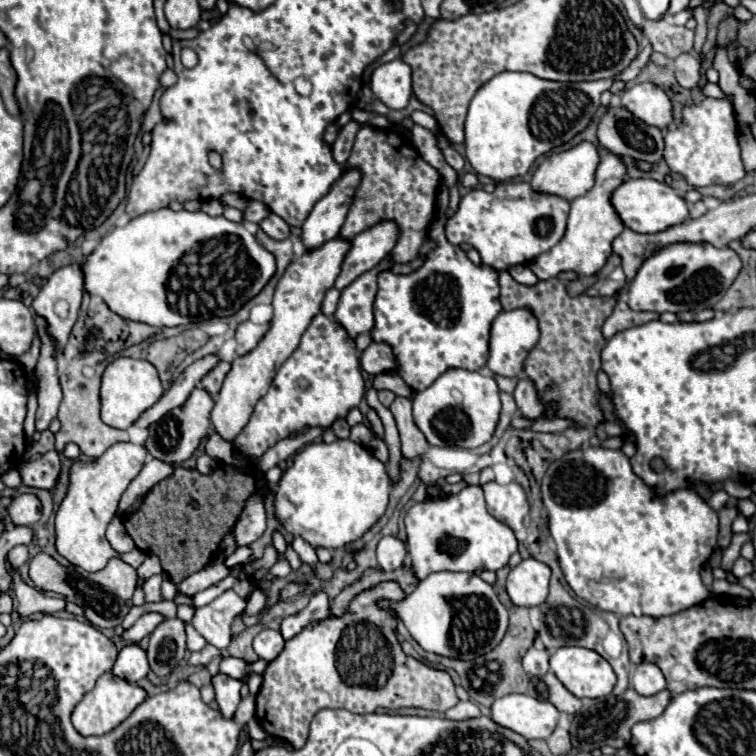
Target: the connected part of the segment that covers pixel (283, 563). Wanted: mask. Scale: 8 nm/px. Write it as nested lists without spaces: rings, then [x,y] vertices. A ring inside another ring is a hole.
[[[278,560],[278,562],[269,569],[267,579],[286,578],[286,576],[290,576],[290,572],[292,572],[292,568],[290,568],[288,560]]]

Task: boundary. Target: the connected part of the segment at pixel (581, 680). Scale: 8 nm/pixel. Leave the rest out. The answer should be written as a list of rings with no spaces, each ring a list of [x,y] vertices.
[[[564,646],[550,656],[550,670],[578,698],[608,696],[616,684],[612,666],[594,650]]]

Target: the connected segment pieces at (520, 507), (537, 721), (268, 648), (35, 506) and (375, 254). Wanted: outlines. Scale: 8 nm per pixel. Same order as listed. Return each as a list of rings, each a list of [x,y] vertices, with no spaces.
[[[488,482],[482,488],[490,514],[496,516],[500,522],[508,524],[512,530],[518,530],[530,510],[524,488],[518,482],[510,482],[506,486],[498,482]]]
[[[508,694],[494,700],[490,710],[496,724],[522,734],[526,740],[546,740],[554,732],[560,714],[550,702],[542,702],[526,694]]]
[[[262,630],[254,638],[254,652],[268,662],[272,662],[282,650],[284,650],[284,638],[278,630]]]
[[[20,494],[12,498],[12,502],[6,508],[8,519],[16,526],[32,526],[40,520],[42,504],[34,494]]]
[[[384,220],[384,224],[374,224],[368,232],[360,232],[360,236],[352,238],[352,248],[344,258],[342,272],[336,278],[336,288],[344,290],[350,282],[354,282],[360,274],[374,268],[388,252],[392,252],[392,244],[396,244],[396,224],[392,220]]]

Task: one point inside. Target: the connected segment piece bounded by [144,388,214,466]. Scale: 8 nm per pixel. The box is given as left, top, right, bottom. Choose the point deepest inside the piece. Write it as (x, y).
(173, 439)

